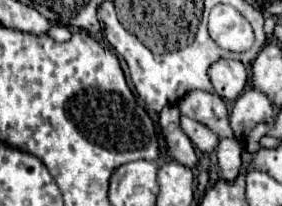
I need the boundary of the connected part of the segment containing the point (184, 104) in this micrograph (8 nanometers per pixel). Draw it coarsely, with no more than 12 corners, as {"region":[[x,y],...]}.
{"region":[[193,91],[181,99],[185,117],[219,137],[233,137],[219,95]]}

